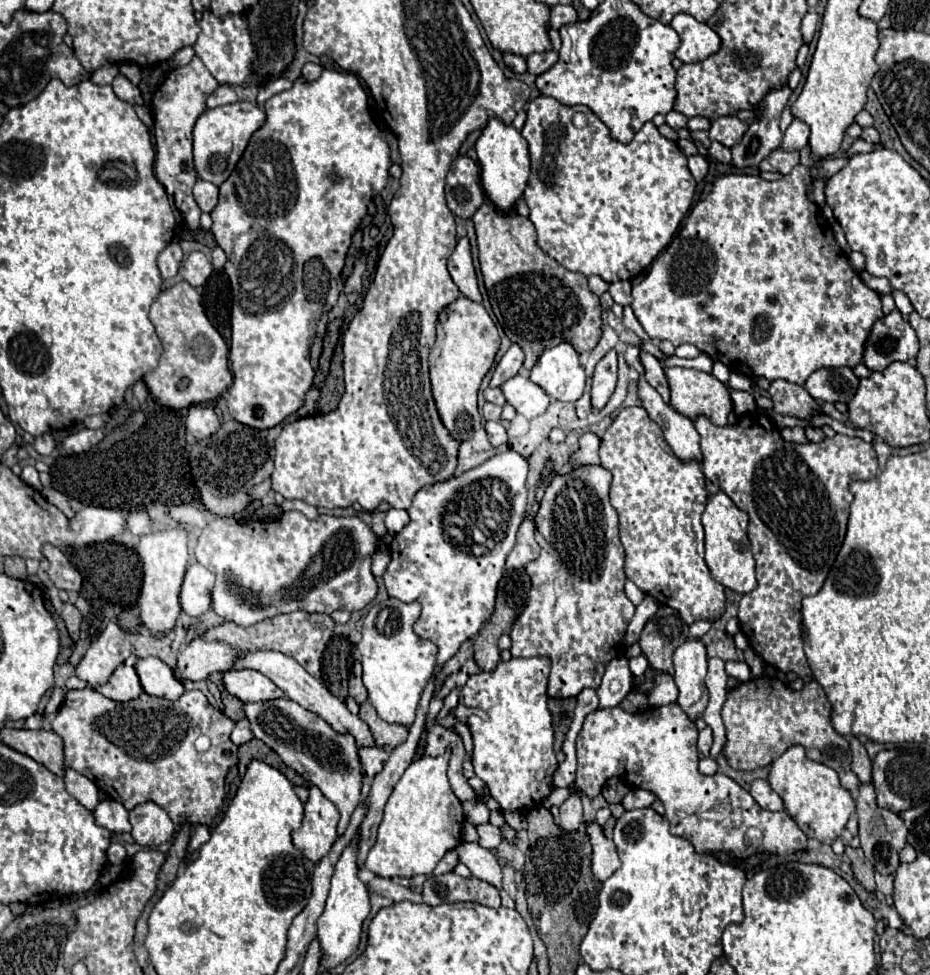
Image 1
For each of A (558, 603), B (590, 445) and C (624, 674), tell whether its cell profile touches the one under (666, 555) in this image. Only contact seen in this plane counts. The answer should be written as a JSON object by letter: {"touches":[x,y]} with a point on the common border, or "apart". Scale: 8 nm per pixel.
{"A":{"touches":[617,516]},"B":{"touches":[598,450]},"C":"apart"}

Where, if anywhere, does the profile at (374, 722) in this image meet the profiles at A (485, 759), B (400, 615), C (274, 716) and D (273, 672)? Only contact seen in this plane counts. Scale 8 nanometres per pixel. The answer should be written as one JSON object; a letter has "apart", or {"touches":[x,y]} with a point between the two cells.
{"A":"apart","B":{"touches":[384,719]},"C":"apart","D":{"touches":[368,729]}}

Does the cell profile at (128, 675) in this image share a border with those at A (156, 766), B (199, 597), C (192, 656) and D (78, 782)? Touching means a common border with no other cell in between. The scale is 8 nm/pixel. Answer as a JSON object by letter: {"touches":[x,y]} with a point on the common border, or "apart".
{"A":{"touches":[115,699]},"B":"apart","C":"apart","D":"apart"}

